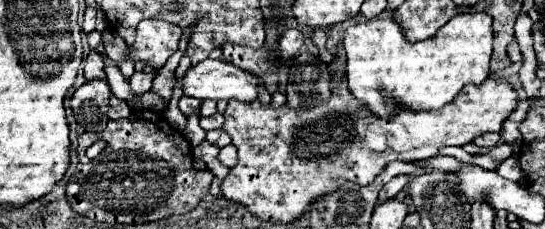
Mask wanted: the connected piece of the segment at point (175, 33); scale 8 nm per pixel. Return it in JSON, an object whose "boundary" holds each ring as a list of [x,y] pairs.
{"boundary":[[[142,20],[128,56],[132,62],[146,62],[154,70],[160,70],[166,60],[178,50],[182,30],[164,20]]]}

